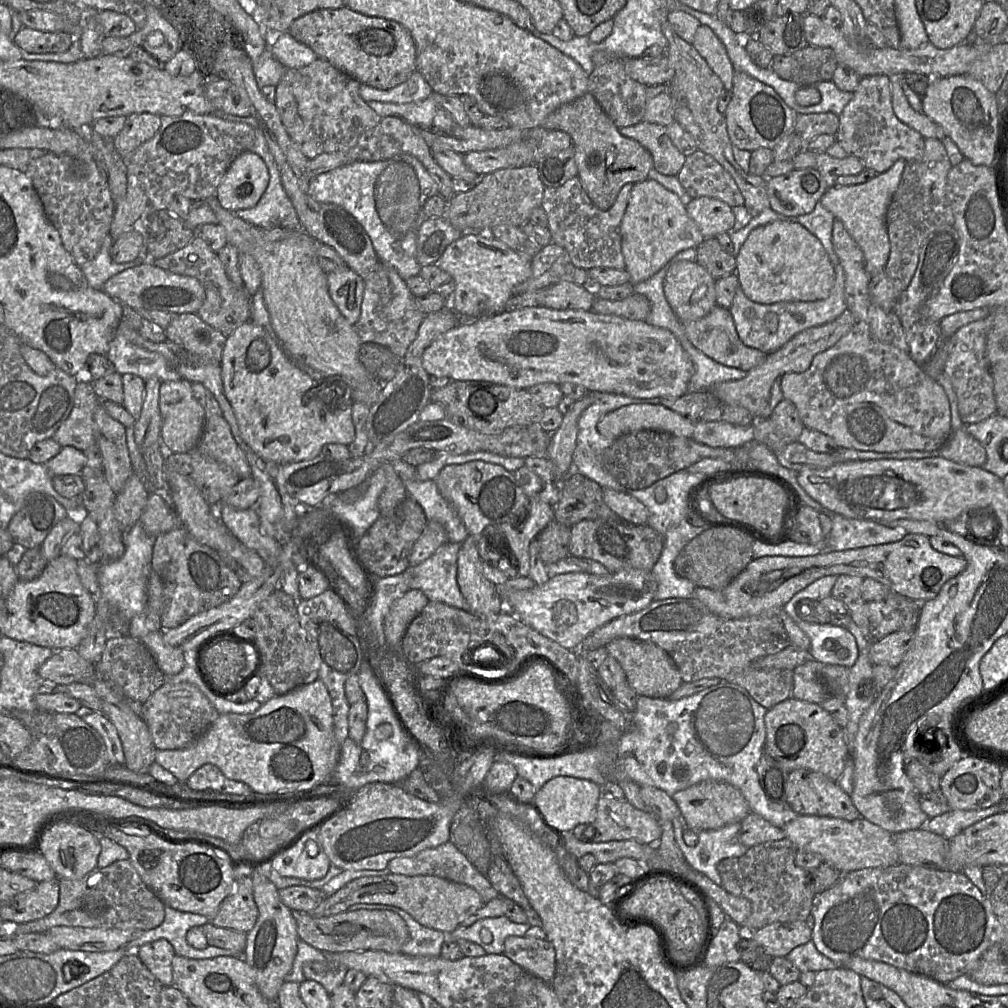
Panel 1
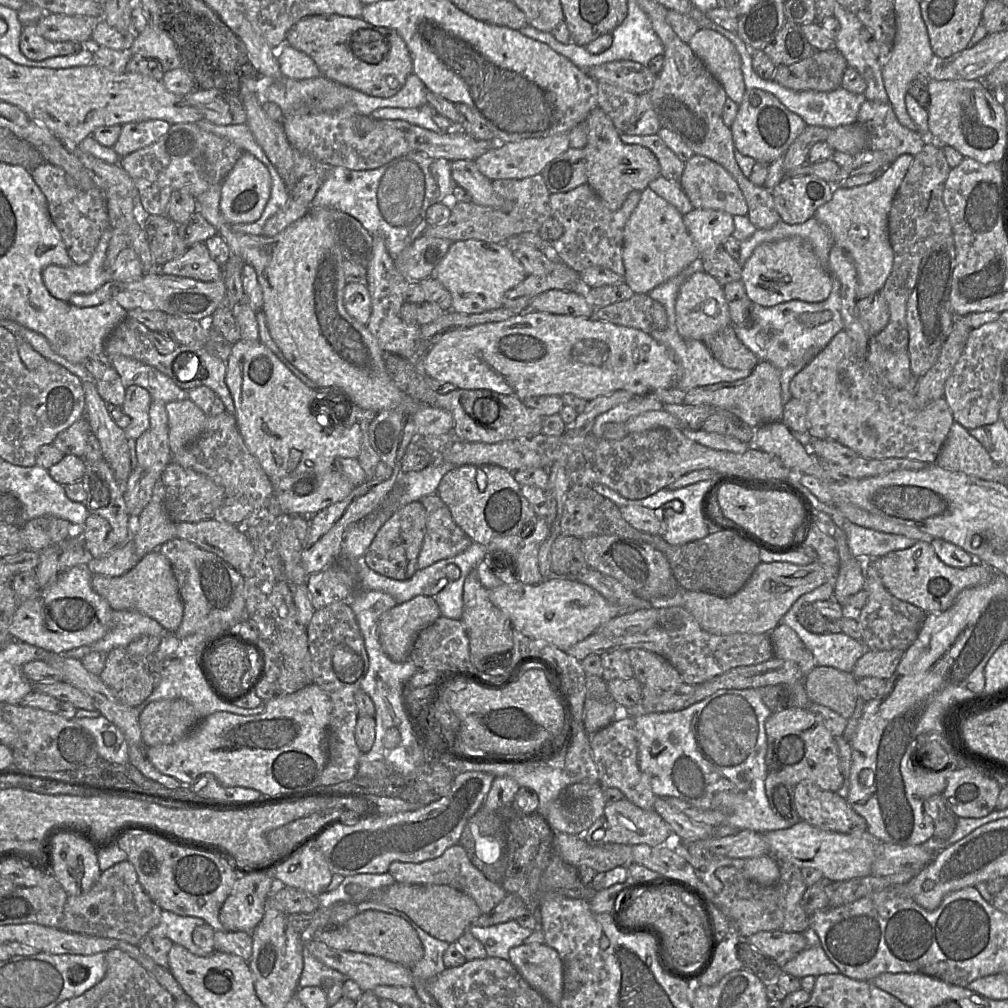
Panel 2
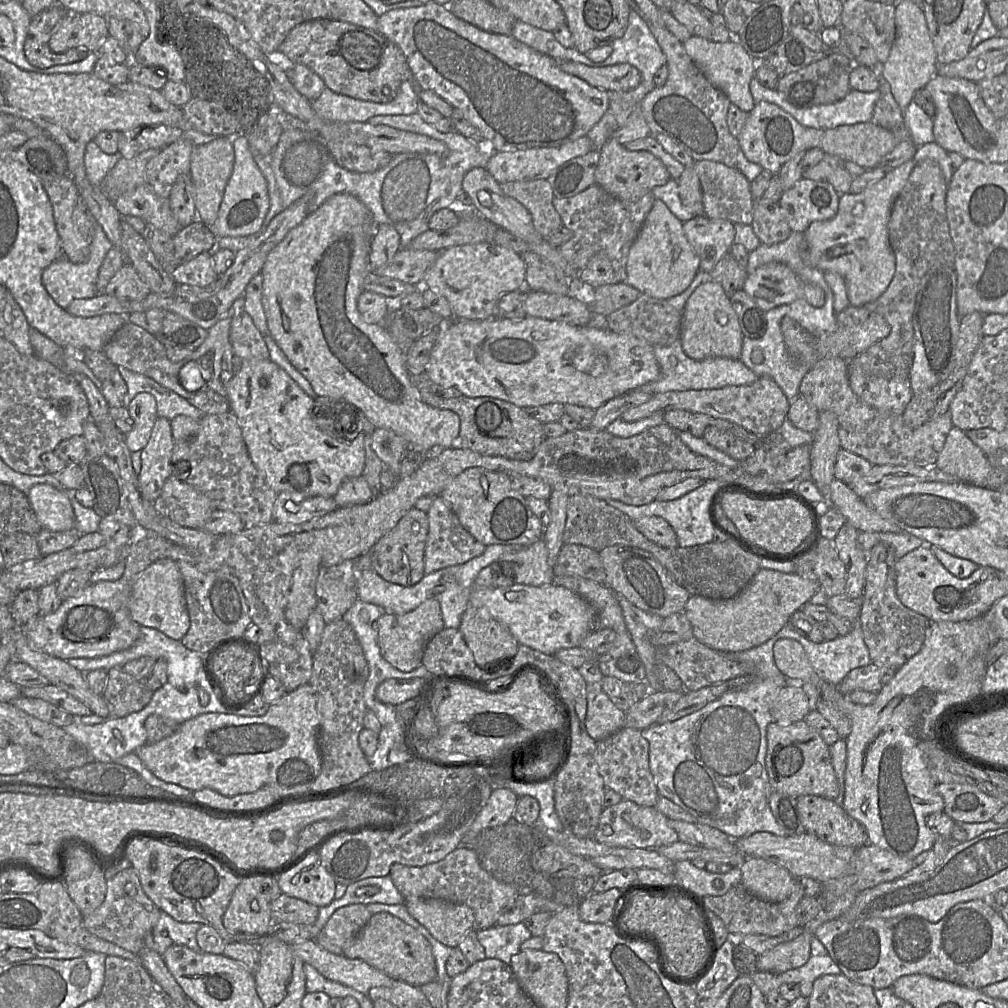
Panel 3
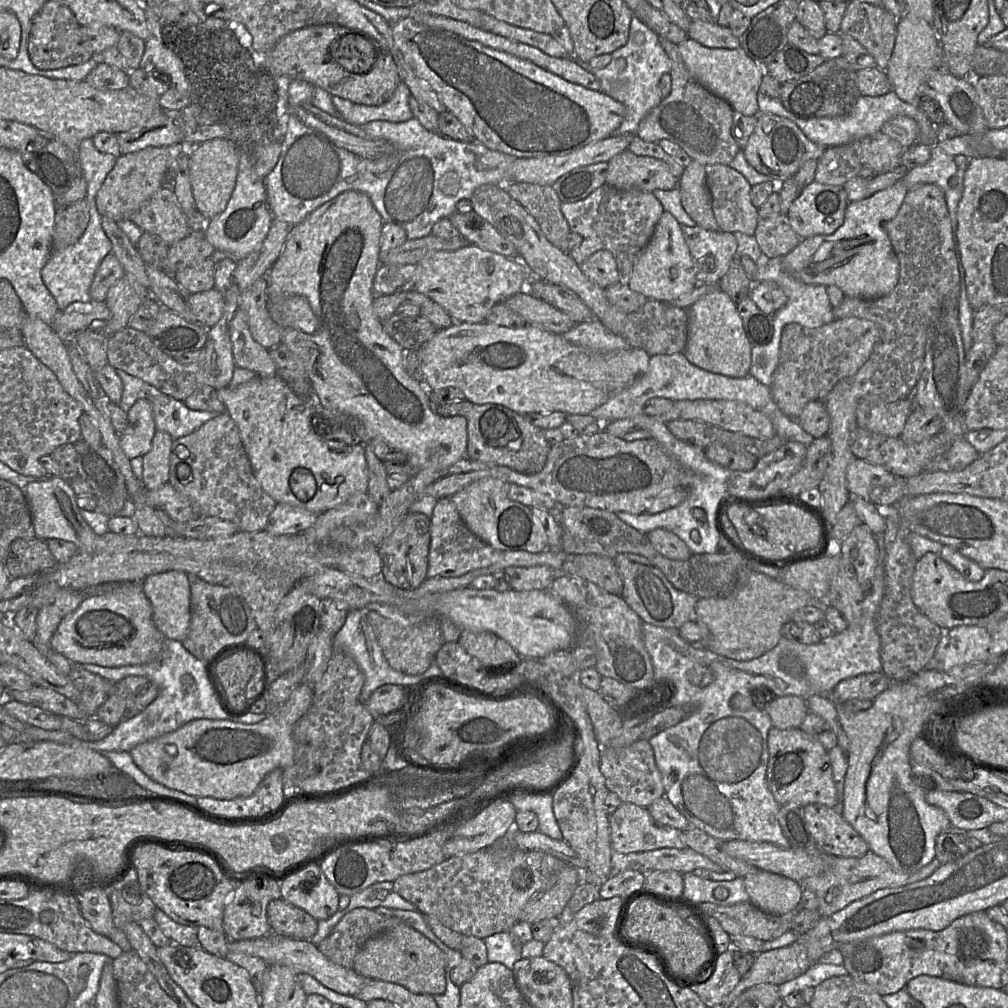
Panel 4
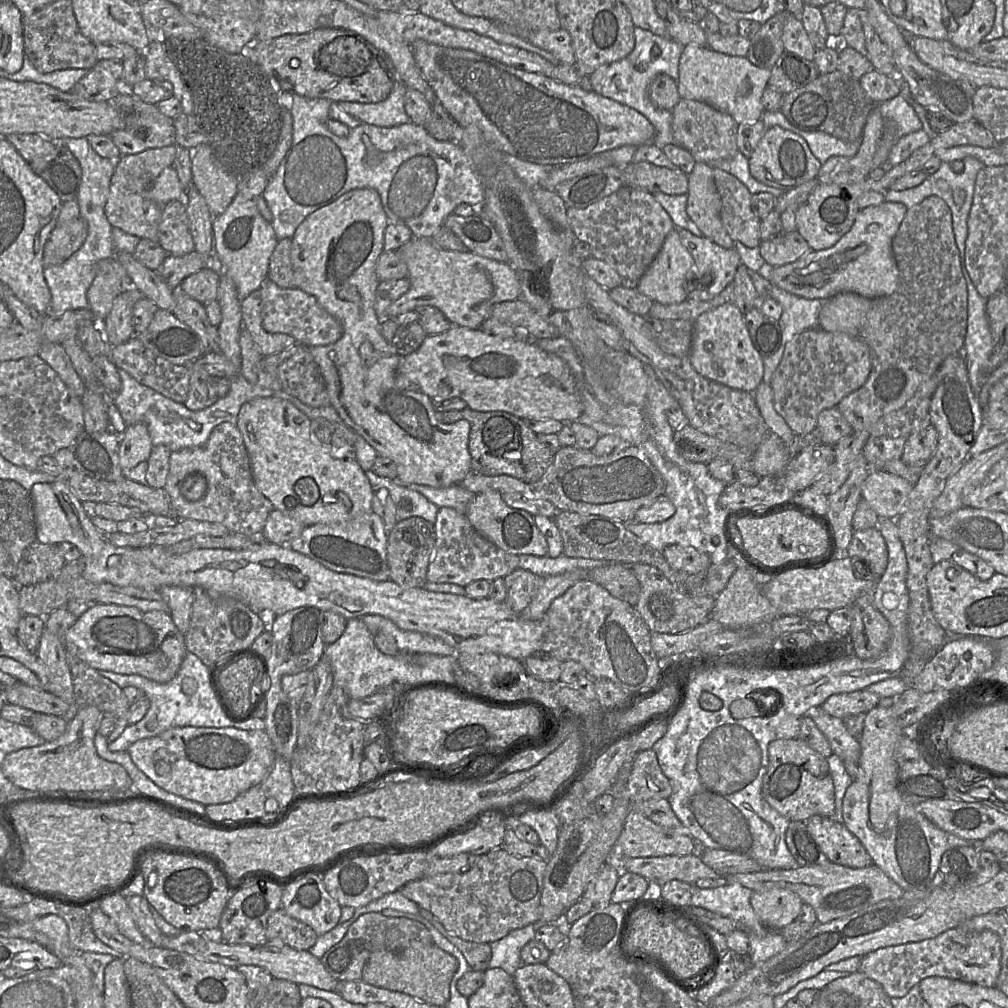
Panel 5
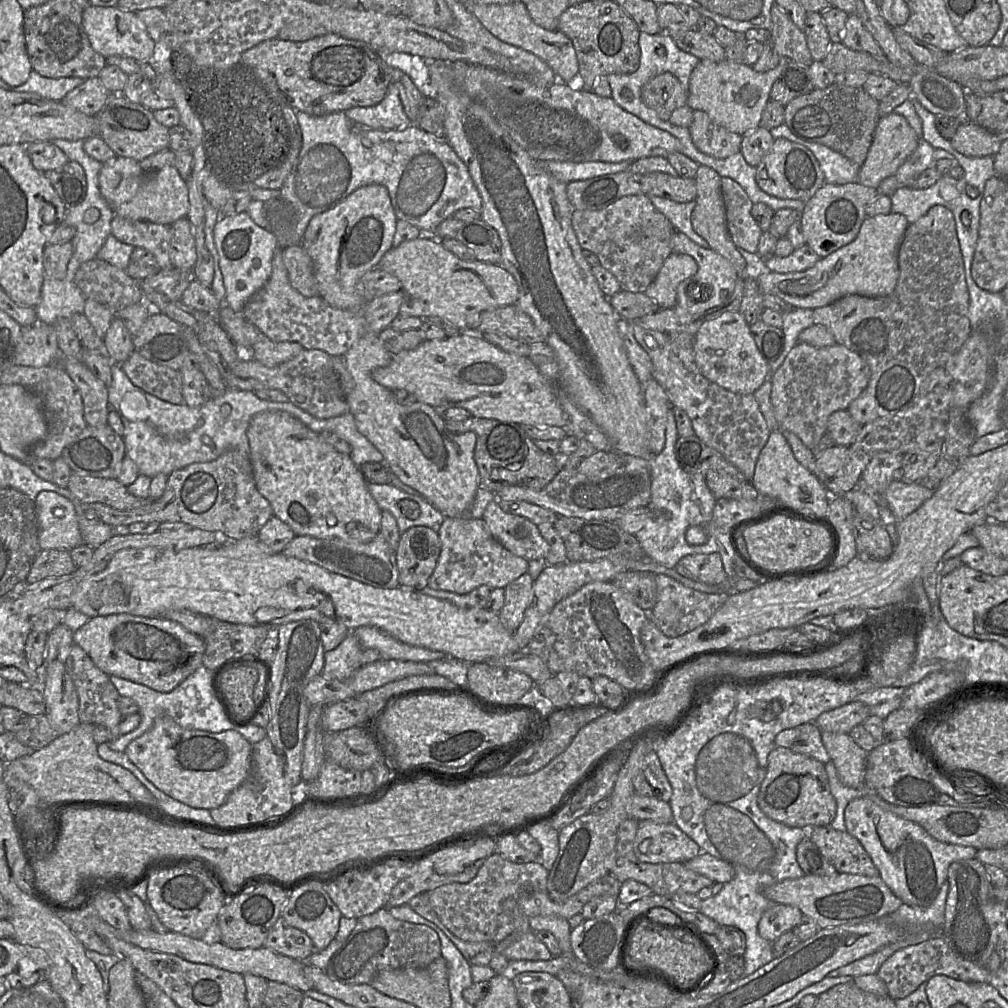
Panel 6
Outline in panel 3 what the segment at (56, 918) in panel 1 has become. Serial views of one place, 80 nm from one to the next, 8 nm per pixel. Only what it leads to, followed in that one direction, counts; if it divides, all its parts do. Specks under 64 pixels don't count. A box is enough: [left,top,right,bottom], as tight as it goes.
[83,865,161,954]

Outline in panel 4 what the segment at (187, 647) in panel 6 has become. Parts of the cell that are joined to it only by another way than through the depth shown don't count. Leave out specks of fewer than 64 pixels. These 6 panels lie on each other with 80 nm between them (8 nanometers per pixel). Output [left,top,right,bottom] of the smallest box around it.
[51,582,165,668]

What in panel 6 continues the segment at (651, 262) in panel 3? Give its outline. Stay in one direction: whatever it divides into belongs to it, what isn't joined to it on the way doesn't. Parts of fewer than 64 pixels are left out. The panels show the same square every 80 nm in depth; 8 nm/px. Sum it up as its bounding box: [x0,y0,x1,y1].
[644,252,697,308]

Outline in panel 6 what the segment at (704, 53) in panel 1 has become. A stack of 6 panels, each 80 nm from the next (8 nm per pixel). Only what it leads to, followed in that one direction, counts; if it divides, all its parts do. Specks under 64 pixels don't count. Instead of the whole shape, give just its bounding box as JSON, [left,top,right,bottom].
[687,57,790,136]

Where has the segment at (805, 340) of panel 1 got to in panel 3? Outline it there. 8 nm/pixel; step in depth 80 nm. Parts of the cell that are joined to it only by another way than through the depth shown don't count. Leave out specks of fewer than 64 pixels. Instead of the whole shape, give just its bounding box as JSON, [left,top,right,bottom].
[619,377,789,437]

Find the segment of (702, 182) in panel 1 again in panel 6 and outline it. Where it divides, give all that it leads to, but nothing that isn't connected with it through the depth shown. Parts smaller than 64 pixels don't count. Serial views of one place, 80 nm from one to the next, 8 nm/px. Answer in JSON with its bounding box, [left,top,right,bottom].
[721,177,762,253]

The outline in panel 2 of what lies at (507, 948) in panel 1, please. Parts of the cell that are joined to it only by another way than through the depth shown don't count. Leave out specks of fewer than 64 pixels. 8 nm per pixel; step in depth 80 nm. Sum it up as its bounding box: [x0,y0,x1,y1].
[509,943,563,1005]

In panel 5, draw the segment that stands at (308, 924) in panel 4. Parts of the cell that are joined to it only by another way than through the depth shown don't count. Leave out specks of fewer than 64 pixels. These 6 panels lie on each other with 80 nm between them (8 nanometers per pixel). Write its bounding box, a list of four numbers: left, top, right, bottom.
[267,909,317,951]

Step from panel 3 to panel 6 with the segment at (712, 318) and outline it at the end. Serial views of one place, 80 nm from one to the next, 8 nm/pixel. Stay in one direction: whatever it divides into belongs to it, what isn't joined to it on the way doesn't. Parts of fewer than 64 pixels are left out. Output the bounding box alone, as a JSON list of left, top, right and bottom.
[693,312,768,394]

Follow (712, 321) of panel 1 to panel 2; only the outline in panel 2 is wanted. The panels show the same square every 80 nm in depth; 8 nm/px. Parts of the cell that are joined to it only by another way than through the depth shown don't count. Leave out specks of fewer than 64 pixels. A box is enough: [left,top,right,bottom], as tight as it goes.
[702,325,758,371]

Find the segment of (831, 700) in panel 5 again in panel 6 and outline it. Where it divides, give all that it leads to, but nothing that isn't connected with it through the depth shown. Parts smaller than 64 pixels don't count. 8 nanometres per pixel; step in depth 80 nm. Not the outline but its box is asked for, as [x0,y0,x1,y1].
[815,701,869,734]

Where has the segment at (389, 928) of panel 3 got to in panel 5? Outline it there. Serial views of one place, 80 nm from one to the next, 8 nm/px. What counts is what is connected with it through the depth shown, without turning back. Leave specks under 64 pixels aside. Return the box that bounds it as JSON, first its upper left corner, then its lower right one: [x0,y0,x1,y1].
[362,943,457,1007]

